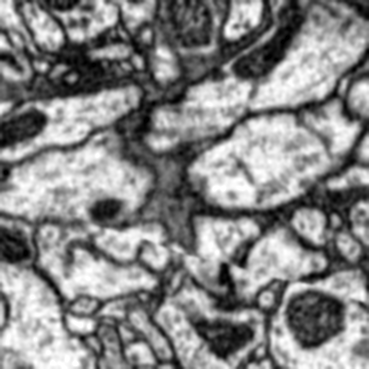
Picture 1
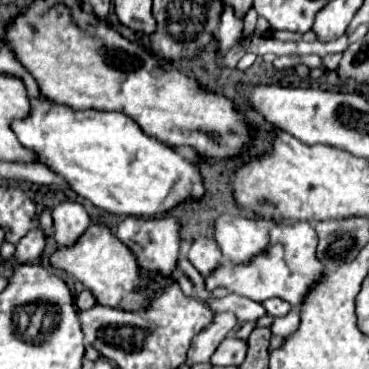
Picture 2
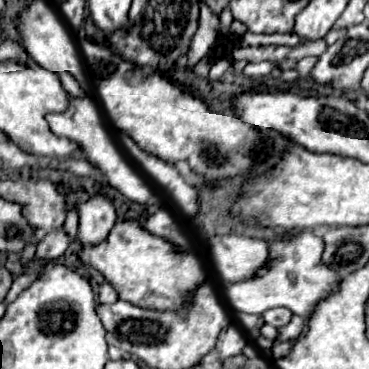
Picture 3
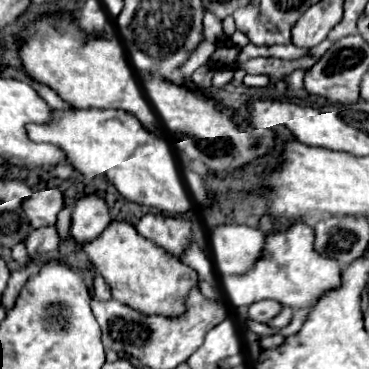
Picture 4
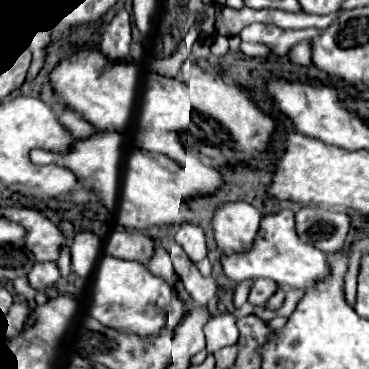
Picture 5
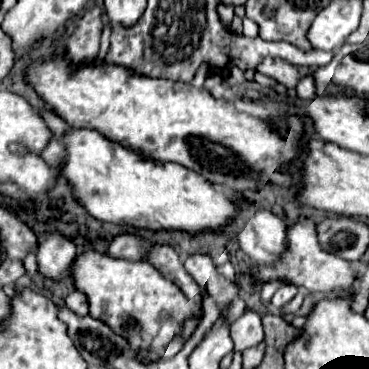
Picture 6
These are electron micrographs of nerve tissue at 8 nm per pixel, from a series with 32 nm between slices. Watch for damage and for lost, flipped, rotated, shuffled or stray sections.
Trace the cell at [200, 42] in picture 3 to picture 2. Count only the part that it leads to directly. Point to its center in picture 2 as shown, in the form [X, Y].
[231, 30]

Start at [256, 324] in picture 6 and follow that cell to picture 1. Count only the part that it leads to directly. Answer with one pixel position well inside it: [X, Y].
[140, 354]

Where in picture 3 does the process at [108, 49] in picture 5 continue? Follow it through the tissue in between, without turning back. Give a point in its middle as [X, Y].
[73, 7]

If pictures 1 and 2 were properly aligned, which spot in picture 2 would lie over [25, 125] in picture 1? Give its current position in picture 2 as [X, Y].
[350, 117]

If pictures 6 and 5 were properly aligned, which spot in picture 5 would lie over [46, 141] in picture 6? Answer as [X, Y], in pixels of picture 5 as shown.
[75, 148]

